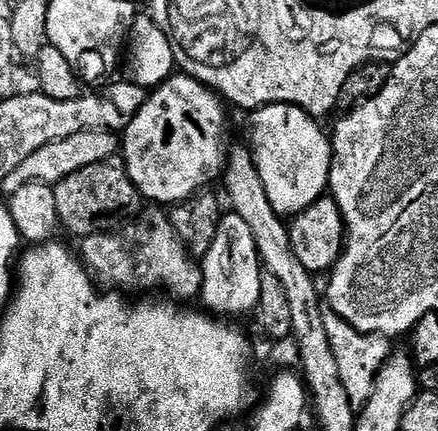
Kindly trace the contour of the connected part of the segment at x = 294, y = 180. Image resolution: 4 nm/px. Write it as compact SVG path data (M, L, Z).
M268 104L255 109L248 124L252 157L258 166L270 206L281 218L295 218L328 192L331 164L330 136L319 128L317 117L293 104Z

